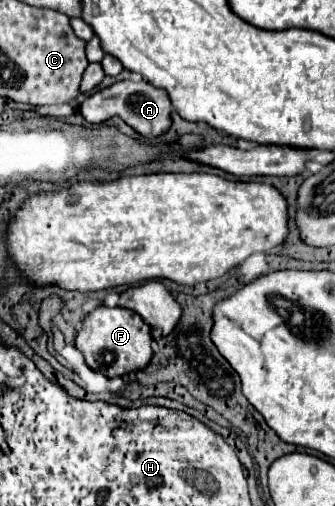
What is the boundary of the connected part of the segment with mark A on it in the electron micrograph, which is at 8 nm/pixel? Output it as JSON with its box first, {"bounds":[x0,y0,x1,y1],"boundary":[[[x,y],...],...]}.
{"bounds":[80,79,170,139],"boundary":[[[130,79],[116,81],[114,85],[88,95],[80,103],[80,113],[88,123],[104,123],[112,117],[120,117],[130,127],[138,129],[138,133],[146,139],[158,137],[170,127],[170,99],[164,89],[156,89],[148,81],[138,81],[138,83]]]}

